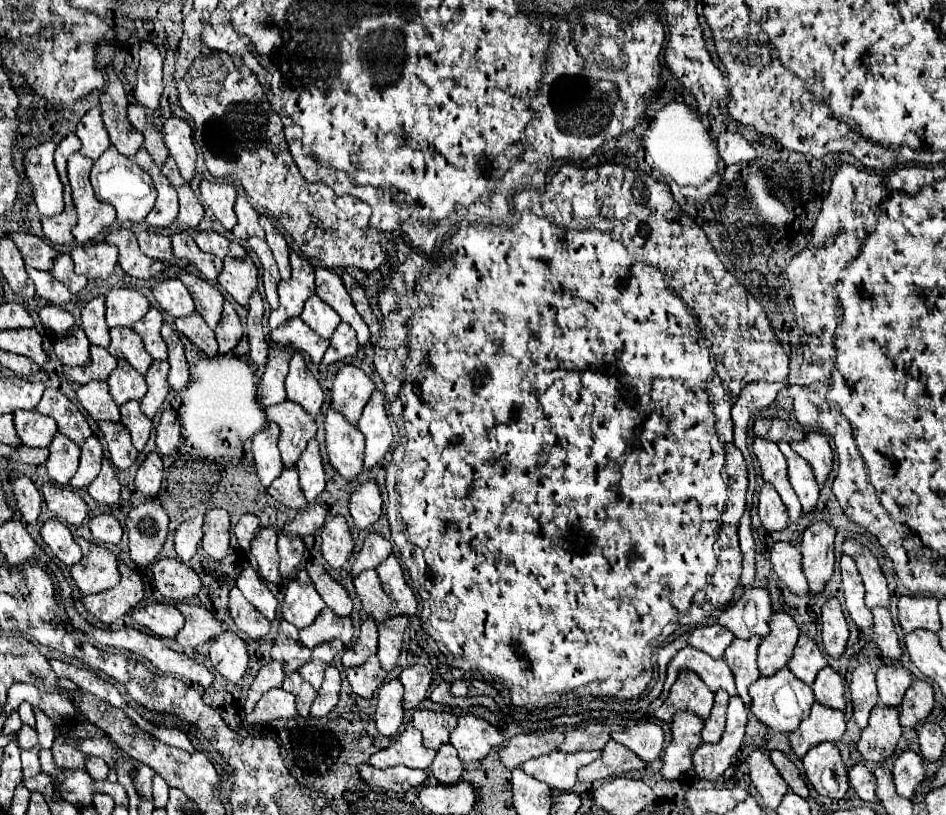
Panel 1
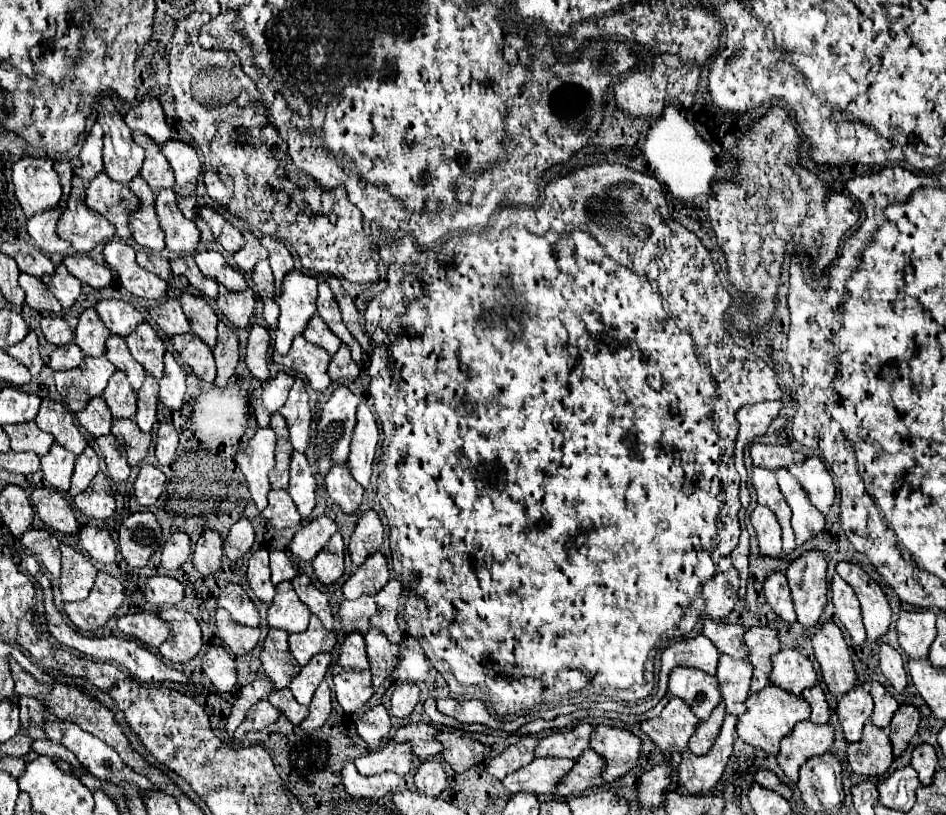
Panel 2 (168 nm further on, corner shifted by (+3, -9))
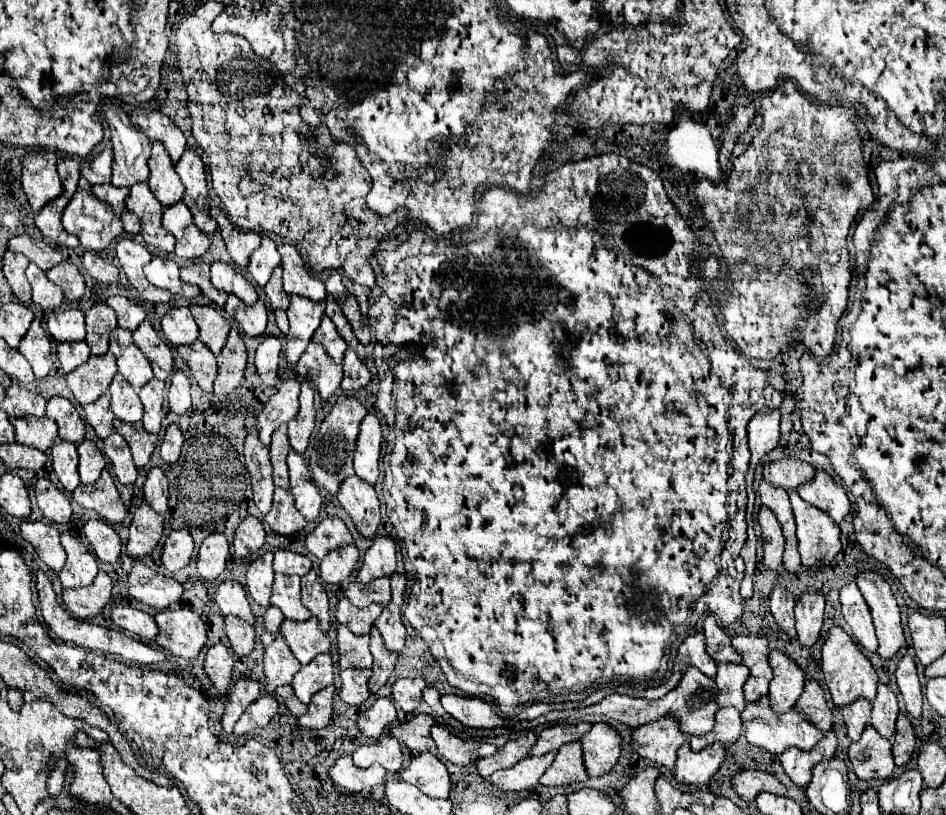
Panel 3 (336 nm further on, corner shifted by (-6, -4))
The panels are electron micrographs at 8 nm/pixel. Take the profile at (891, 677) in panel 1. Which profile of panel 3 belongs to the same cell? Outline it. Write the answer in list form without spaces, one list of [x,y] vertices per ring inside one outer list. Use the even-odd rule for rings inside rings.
[[[879,684],[877,686],[877,696],[873,700],[873,708],[871,708],[871,720],[869,724],[883,736],[883,738],[891,738],[895,734],[895,720],[899,716],[899,706],[897,706],[897,698],[891,692],[889,686]]]

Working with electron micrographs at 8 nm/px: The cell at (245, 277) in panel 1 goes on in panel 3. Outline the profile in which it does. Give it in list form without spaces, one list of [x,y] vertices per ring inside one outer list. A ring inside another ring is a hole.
[[[233,294],[227,298],[225,304],[225,314],[231,316],[247,336],[255,338],[255,336],[263,336],[265,328],[267,328],[267,308],[263,298],[257,300],[255,306],[243,306],[243,302],[239,302],[239,298],[235,298]]]

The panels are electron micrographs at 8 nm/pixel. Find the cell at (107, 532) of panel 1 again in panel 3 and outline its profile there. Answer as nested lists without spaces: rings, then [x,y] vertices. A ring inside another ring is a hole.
[[[87,520],[83,532],[95,552],[95,556],[103,562],[115,564],[121,554],[121,540],[117,532],[103,520]]]

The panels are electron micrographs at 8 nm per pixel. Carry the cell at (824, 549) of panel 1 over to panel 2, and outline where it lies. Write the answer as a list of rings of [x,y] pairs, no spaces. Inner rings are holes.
[[[820,549],[806,551],[802,557],[794,559],[786,569],[794,609],[802,625],[816,625],[826,607],[826,569],[828,561],[824,557],[824,551]]]

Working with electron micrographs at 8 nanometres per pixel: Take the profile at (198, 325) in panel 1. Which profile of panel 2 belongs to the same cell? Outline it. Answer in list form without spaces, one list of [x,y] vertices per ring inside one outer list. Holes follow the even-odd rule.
[[[180,333],[172,337],[172,345],[178,351],[180,359],[190,365],[190,369],[204,381],[214,381],[216,377],[216,365],[212,349],[198,339],[194,333]]]

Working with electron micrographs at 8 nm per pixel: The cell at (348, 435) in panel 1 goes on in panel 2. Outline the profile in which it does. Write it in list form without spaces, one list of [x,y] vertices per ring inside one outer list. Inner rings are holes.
[[[334,463],[324,477],[326,491],[344,513],[354,513],[362,505],[364,489],[354,481],[348,463]]]

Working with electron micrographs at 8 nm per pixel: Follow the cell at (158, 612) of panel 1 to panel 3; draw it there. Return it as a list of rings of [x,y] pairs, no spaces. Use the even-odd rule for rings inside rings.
[[[113,606],[111,610],[111,620],[127,634],[141,636],[147,640],[153,640],[157,634],[157,626],[151,614],[131,608],[131,606]]]

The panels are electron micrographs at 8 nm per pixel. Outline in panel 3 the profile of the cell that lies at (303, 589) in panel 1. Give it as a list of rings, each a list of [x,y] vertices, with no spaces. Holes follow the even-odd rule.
[[[275,574],[271,604],[277,606],[285,614],[285,618],[305,622],[311,616],[311,612],[301,604],[299,582],[301,578],[287,578],[285,574]]]

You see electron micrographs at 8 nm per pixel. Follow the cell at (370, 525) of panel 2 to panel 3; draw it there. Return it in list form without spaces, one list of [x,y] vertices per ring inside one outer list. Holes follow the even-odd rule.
[[[377,536],[363,558],[359,582],[369,584],[375,578],[391,576],[395,572],[395,542],[389,536]]]

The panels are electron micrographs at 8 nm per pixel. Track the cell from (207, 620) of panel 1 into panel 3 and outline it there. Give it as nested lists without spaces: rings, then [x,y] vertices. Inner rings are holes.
[[[163,610],[155,616],[159,634],[155,642],[181,658],[197,658],[205,646],[205,622],[191,610]]]

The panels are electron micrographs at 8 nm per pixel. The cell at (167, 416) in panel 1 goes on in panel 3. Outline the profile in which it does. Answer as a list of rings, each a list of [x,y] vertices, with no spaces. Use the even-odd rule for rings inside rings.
[[[177,424],[167,426],[165,438],[163,438],[163,442],[161,442],[161,458],[163,458],[167,464],[175,464],[175,462],[179,460],[181,446],[183,446],[183,434],[181,434],[179,426],[177,426]]]

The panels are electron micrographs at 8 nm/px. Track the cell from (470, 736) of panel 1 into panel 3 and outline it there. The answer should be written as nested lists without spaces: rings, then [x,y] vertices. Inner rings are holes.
[[[433,726],[431,738],[437,744],[439,756],[443,756],[445,760],[449,760],[457,766],[467,766],[478,758],[492,755],[497,751],[497,748],[489,743],[478,743],[473,742],[473,740],[457,738],[443,726]]]

